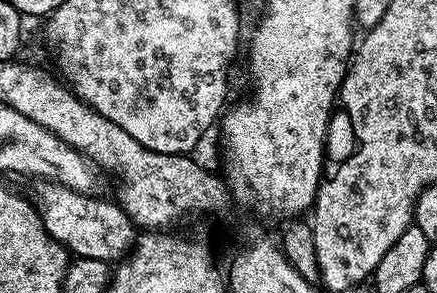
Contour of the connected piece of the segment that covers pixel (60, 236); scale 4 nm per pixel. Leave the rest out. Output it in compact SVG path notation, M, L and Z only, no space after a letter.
M41 179L31 192L39 215L43 219L43 227L51 234L59 244L64 245L73 257L86 257L87 259L103 259L110 263L117 263L128 254L135 244L135 226L133 220L127 216L120 205L112 200L104 201L101 195L76 193L71 187L63 187L57 181Z

